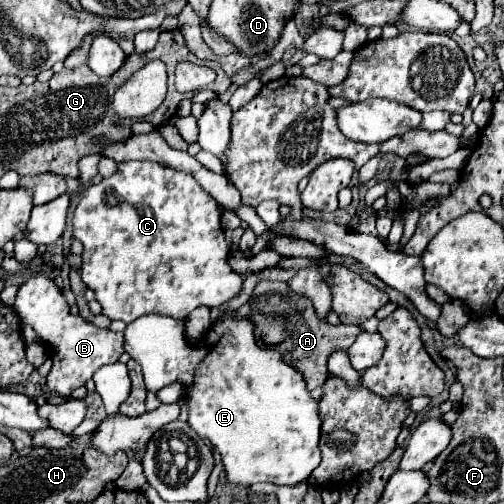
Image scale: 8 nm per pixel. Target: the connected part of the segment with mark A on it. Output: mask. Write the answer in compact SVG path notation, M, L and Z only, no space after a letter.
M259 282L255 286L253 296L249 298L247 304L243 304L237 310L239 318L249 318L253 320L257 326L265 326L271 318L283 318L285 322L285 342L279 344L279 352L283 354L283 360L287 364L291 364L293 368L297 368L299 372L303 372L307 386L313 390L317 386L323 384L323 380L327 378L327 356L335 350L335 348L343 348L347 350L353 340L363 332L361 326L331 326L323 320L319 320L315 316L315 308L311 308L309 300L303 300L303 296L295 296L295 292L291 292L287 288L285 282Z

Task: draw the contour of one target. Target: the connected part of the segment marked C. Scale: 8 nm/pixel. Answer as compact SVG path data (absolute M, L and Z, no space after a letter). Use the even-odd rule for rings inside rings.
M123 162L117 176L89 186L73 214L73 234L85 246L81 258L81 278L95 290L103 314L111 320L133 322L143 314L165 314L187 318L197 306L221 306L239 296L243 276L229 262L229 244L219 222L217 202L193 176L177 172L157 162Z

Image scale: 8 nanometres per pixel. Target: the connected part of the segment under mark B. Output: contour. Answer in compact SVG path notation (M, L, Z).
M45 274L31 276L19 286L17 300L13 304L15 312L25 324L29 324L41 342L47 346L53 368L47 374L47 388L63 398L71 398L71 392L79 386L85 386L93 374L105 366L119 360L123 350L123 332L113 332L109 328L99 328L81 316L73 316L61 288Z

